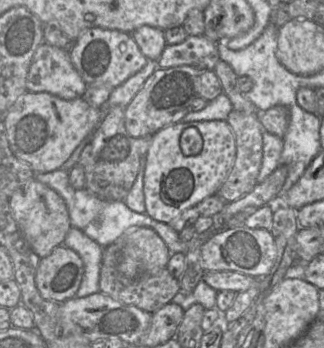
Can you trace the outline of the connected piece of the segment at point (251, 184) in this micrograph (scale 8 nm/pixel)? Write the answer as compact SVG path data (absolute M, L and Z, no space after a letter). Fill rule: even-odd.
M232 110L226 121L233 130L236 143L236 157L234 165L225 180L218 189L216 195L226 203L233 202L248 194L257 184L263 158L263 126L257 113L243 113Z

